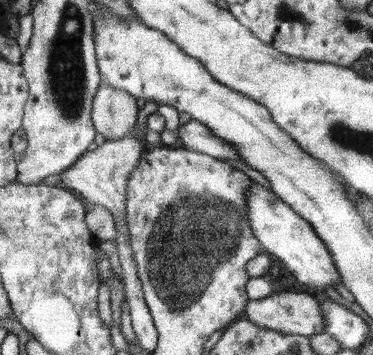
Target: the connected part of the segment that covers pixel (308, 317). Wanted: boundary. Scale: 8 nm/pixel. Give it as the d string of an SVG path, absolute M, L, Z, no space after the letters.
M281 291L266 298L250 301L245 308L246 320L271 330L283 333L300 334L306 337L323 333L325 318L322 314L321 304L312 295L305 292Z

